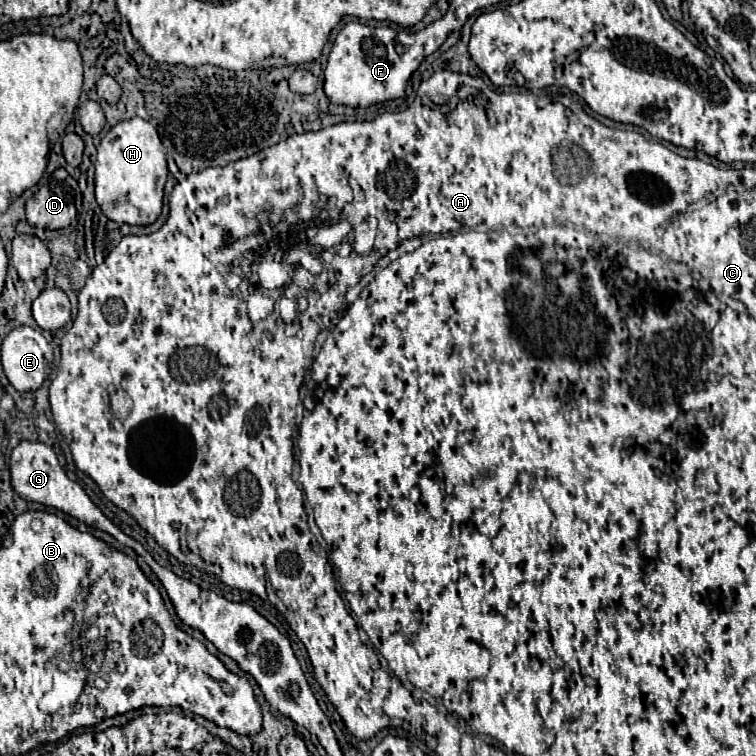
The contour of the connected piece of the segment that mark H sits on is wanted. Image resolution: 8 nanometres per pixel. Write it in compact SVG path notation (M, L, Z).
M130 118L118 122L102 138L98 146L95 166L95 198L100 210L114 222L152 224L162 210L162 196L166 184L166 150L156 128L144 118Z

